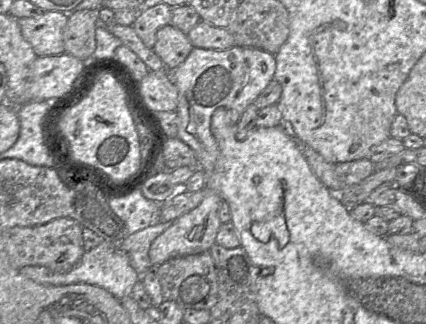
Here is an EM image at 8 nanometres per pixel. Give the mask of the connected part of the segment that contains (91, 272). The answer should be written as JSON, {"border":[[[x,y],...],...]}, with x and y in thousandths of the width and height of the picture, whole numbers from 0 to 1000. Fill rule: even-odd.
{"border":[[[239,744],[228,762],[197,778],[188,806],[160,840],[134,843],[103,821],[63,821],[45,836],[59,855],[101,880],[146,883],[183,873],[225,880],[251,895],[279,926],[308,914],[315,880],[329,861],[326,846],[308,821],[298,784],[279,765],[279,753],[256,744]]]}

